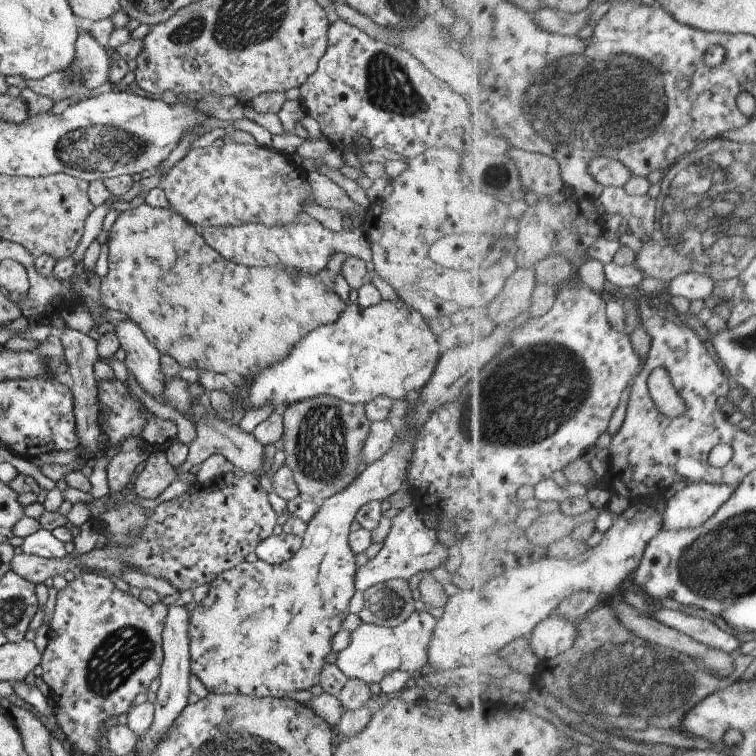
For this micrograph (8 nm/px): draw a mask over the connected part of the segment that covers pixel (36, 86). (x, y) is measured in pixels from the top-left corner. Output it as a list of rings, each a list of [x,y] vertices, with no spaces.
[[[83,25],[81,33],[77,35],[75,41],[75,60],[73,60],[65,70],[48,74],[39,80],[24,80],[22,85],[29,87],[34,93],[45,96],[45,98],[51,98],[53,102],[59,102],[61,100],[67,100],[67,98],[71,98],[71,96],[77,96],[77,98],[75,98],[77,101],[73,100],[73,102],[69,104],[69,106],[73,106],[76,102],[81,102],[81,98],[83,98],[82,100],[87,100],[88,98],[91,98],[91,96],[97,96],[96,94],[93,94],[91,90],[109,82],[111,61],[112,51],[99,44],[99,42],[87,32],[87,29],[85,29]]]

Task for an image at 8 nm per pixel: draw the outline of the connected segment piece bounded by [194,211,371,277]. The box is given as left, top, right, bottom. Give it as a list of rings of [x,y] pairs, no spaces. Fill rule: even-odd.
[[[304,211],[297,214],[287,226],[263,226],[263,224],[241,224],[241,226],[194,226],[203,236],[203,240],[218,252],[225,260],[249,267],[291,266],[303,274],[316,276],[325,268],[325,264],[334,253],[348,254],[361,258],[363,262],[371,260],[370,246],[361,229],[341,229],[331,231],[313,219]]]

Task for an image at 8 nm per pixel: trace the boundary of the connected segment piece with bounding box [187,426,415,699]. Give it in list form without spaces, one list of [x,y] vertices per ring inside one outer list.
[[[404,426],[401,432],[399,432],[399,435],[394,439],[387,454],[381,456],[379,460],[371,462],[367,468],[360,470],[358,475],[353,479],[353,482],[347,485],[343,490],[332,494],[324,501],[318,503],[318,509],[315,511],[315,514],[311,517],[309,522],[306,522],[307,528],[305,528],[305,532],[303,532],[301,536],[301,546],[299,546],[299,550],[295,551],[295,554],[291,555],[291,558],[288,558],[285,562],[281,562],[281,564],[278,565],[270,565],[259,559],[256,562],[243,561],[241,564],[233,566],[233,568],[229,570],[225,570],[225,572],[222,572],[219,576],[215,576],[215,580],[209,585],[205,598],[201,600],[200,603],[197,603],[197,606],[189,613],[189,624],[187,624],[190,672],[199,679],[208,693],[225,693],[255,698],[271,697],[288,699],[288,696],[293,692],[307,690],[307,688],[311,686],[319,684],[320,673],[326,664],[326,655],[331,652],[331,639],[341,630],[341,621],[349,614],[347,610],[348,602],[353,592],[355,592],[355,580],[353,580],[353,578],[355,578],[356,567],[353,562],[354,553],[351,552],[350,546],[348,545],[348,534],[350,533],[349,524],[353,522],[354,516],[363,504],[367,504],[371,501],[385,500],[388,496],[391,496],[393,492],[397,492],[397,490],[405,486],[407,462],[409,462],[409,458],[411,458],[411,438],[415,438],[415,434],[411,434],[411,430],[407,430],[407,426]]]

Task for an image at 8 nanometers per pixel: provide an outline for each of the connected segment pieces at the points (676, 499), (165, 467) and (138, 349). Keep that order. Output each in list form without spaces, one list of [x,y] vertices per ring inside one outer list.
[[[705,481],[687,484],[684,489],[677,491],[666,500],[665,509],[662,512],[663,529],[679,531],[703,526],[730,500],[733,494],[735,494],[735,488],[727,484],[707,484]]]
[[[164,450],[152,451],[143,470],[134,476],[133,492],[139,498],[155,498],[176,478],[175,469],[165,459]]]
[[[124,320],[113,323],[113,332],[125,353],[123,366],[135,382],[157,401],[163,396],[164,375],[159,369],[160,352],[145,338],[143,331],[134,321]]]

